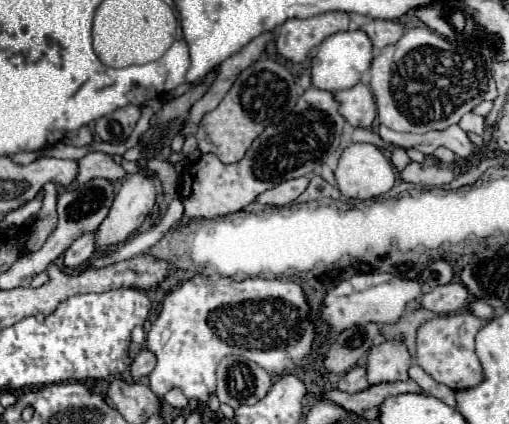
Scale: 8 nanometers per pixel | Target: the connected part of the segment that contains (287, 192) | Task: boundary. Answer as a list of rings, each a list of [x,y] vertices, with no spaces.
[[[295,178],[295,180],[285,180],[269,190],[265,190],[263,194],[257,196],[255,202],[259,204],[271,204],[271,206],[285,206],[285,204],[291,204],[305,188],[307,188],[307,182],[309,178]]]

